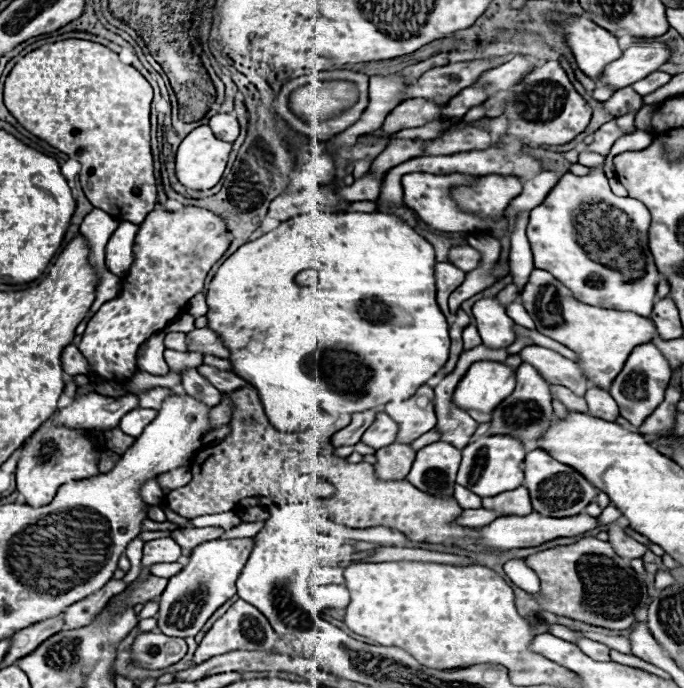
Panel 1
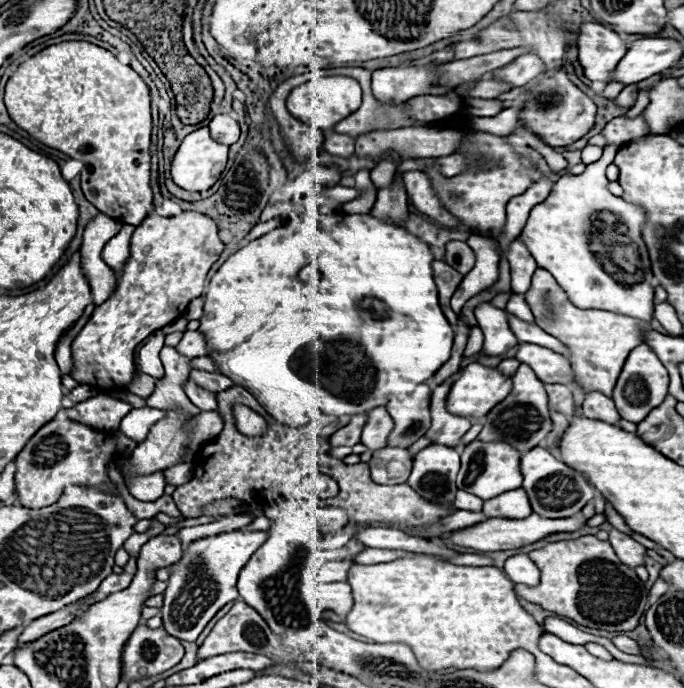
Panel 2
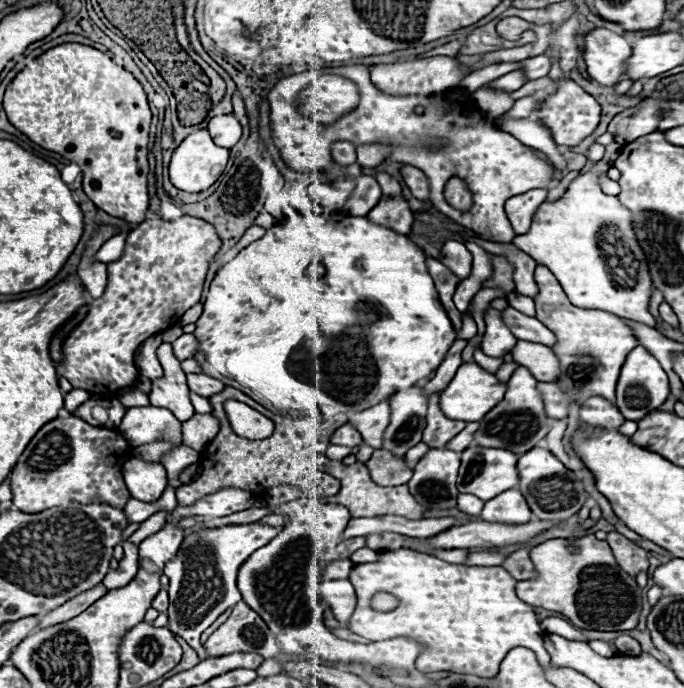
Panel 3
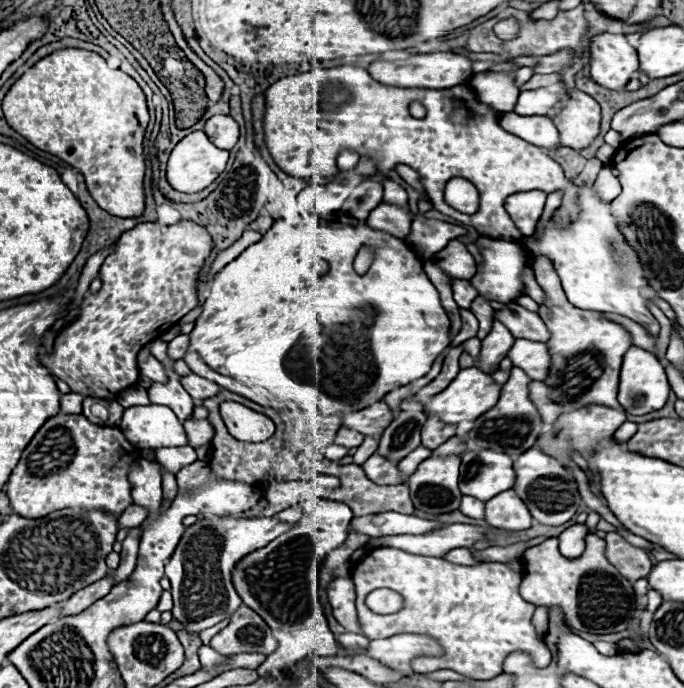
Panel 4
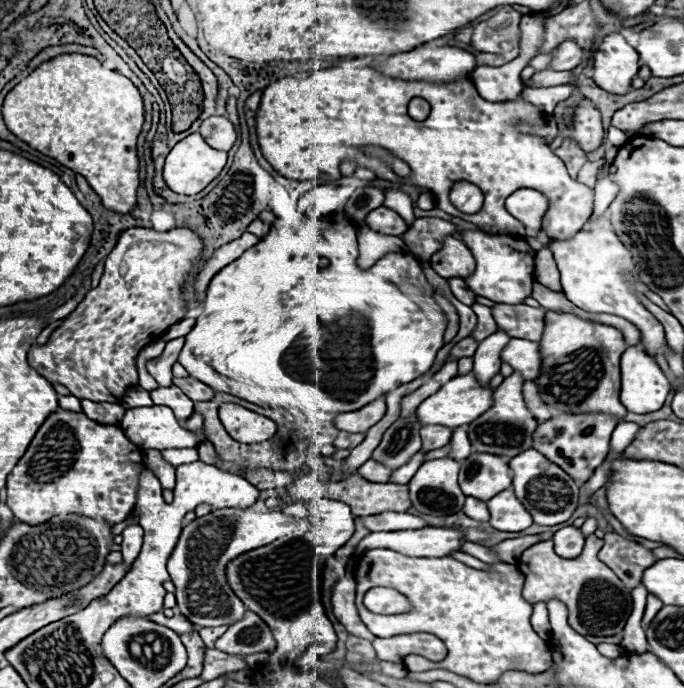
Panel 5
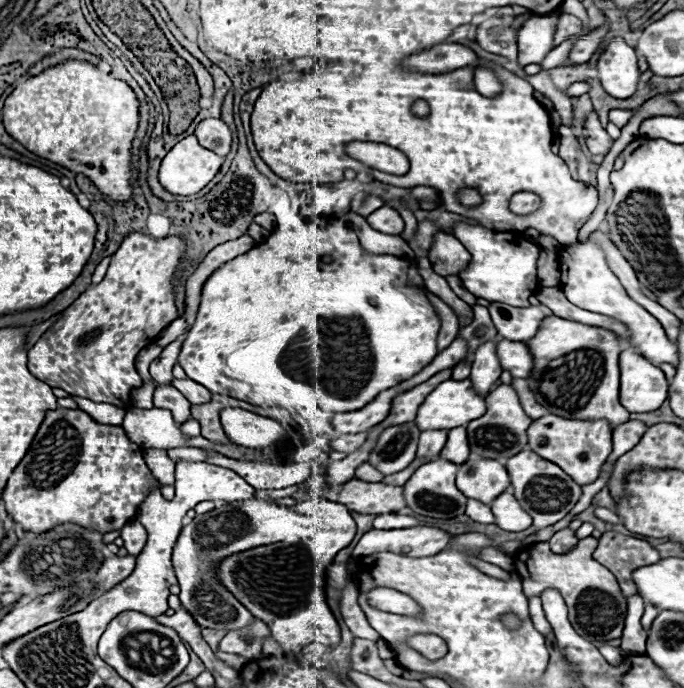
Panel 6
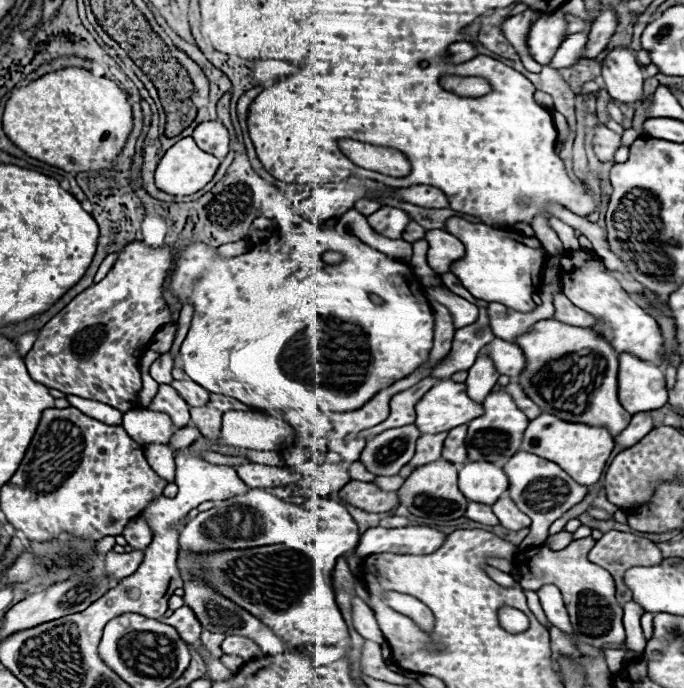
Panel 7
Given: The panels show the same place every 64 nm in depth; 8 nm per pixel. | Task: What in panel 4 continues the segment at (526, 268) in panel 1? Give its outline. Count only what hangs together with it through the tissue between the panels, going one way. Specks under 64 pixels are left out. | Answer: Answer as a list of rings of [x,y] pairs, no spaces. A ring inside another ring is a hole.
[[[528,266],[528,270],[526,270],[524,284],[526,284],[526,296],[530,296],[532,300],[536,300],[538,304],[544,304],[544,302],[546,302],[546,294],[544,294],[544,290],[536,284],[536,280],[534,280],[534,272],[532,272],[530,266]]]

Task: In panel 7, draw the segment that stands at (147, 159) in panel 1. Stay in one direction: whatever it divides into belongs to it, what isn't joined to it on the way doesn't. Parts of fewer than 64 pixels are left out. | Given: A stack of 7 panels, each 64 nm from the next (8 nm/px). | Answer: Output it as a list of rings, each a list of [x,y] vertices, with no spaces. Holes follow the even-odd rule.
[[[66,68],[46,74],[26,88],[20,88],[6,104],[4,110],[4,132],[6,136],[28,156],[62,168],[66,172],[110,172],[116,156],[124,148],[124,142],[132,130],[132,108],[128,96],[108,78],[92,76],[84,68]]]

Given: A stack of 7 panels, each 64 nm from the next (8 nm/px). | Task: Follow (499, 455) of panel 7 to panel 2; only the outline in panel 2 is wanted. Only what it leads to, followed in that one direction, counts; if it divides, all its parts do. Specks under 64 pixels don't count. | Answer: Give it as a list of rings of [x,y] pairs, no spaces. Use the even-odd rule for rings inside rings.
[[[520,364],[518,372],[512,376],[512,394],[504,398],[496,408],[492,408],[484,420],[484,428],[478,434],[480,442],[508,442],[516,446],[520,452],[528,452],[538,446],[546,434],[552,430],[552,422],[548,416],[548,396],[544,384],[536,378],[536,374],[526,366]]]

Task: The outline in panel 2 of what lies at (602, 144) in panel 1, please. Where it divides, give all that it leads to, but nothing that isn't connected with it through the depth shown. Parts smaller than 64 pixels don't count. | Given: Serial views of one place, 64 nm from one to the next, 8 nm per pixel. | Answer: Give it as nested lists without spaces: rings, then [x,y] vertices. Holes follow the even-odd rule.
[[[644,114],[636,116],[636,118],[626,118],[626,116],[618,116],[618,118],[612,118],[602,134],[606,136],[608,144],[624,144],[624,142],[630,142],[634,138],[640,138],[640,136],[648,136],[650,130],[648,130],[648,124],[644,122]]]

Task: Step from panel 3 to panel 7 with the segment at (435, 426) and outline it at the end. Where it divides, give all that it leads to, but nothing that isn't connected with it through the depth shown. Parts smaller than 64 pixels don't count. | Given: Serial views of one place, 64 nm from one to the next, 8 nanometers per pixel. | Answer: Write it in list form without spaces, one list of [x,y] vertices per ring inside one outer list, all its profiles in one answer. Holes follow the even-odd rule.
[[[424,434],[416,440],[416,454],[410,460],[412,468],[420,468],[428,462],[436,462],[440,460],[440,452],[442,452],[442,444],[444,444],[446,434]]]

